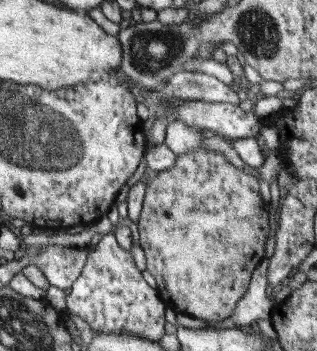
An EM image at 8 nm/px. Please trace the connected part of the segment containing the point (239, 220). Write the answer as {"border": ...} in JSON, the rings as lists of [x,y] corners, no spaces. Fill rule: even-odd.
{"border":[[[206,147],[198,151],[188,151],[176,155],[172,169],[150,173],[142,209],[138,217],[140,249],[146,257],[146,271],[156,279],[156,291],[160,301],[180,317],[198,319],[204,323],[220,323],[230,319],[236,303],[242,299],[250,285],[254,269],[264,261],[264,243],[268,233],[274,229],[274,219],[266,205],[266,191],[250,171],[240,171],[226,163],[220,153],[208,151]]]}

